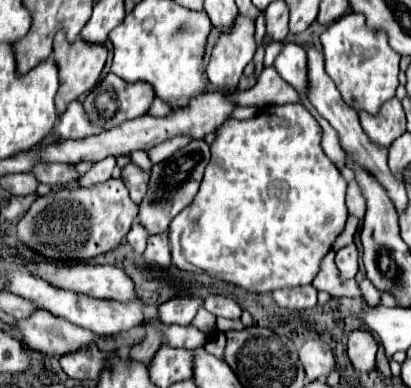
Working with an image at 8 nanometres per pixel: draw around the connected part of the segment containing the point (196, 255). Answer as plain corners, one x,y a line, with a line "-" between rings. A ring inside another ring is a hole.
301,103
273,105
273,107
267,107
267,109
259,111
259,115
255,115
251,119
245,119
245,121
239,121
239,119
231,117
215,131
215,141
211,143
211,163
205,169
205,177
201,181
199,193
195,195
193,203
173,219
173,223
169,227
173,263
183,271
209,273
213,277
219,277
227,283
239,285
239,287
243,287
247,291
253,291
253,293
269,293
269,291
283,289
283,287
299,287
299,285
313,283
315,275
319,273
321,259
331,251
335,239
345,229
345,221
347,221
347,215
349,215
347,207
345,207
345,193
347,193
347,181
341,177
339,169
331,163
331,159
321,149
321,127
315,121
315,117

